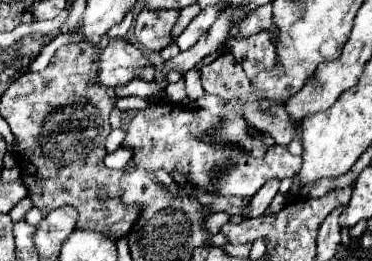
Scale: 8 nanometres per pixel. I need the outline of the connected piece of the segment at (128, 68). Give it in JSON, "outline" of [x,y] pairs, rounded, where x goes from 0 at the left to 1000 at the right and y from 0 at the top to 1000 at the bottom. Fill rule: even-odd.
{"outline":[[[298,149],[293,172],[266,195],[261,249],[266,249],[266,272],[255,287],[255,318],[277,333],[309,333],[363,303],[358,272],[390,249],[406,249],[406,234],[384,211],[379,188],[368,188],[347,157]]]}

